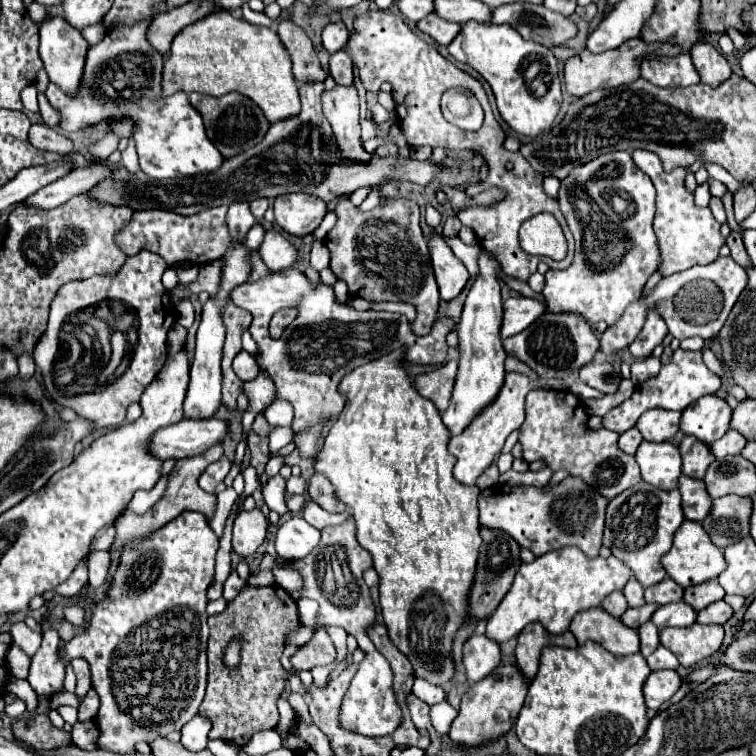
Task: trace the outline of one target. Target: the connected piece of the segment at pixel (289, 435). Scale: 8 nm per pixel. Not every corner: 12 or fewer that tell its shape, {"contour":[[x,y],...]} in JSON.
{"contour":[[275,427],[269,435],[269,453],[289,445],[291,427]]}

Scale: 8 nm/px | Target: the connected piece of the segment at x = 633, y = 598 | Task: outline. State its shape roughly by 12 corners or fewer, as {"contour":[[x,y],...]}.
{"contour":[[635,577],[629,579],[623,593],[629,607],[641,607],[643,587]]}

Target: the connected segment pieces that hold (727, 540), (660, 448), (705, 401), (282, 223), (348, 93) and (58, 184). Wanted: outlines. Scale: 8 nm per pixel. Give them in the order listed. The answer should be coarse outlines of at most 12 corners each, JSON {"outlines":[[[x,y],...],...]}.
{"outlines":[[[751,499],[713,501],[703,527],[725,549],[749,535]],[[643,441],[635,453],[643,481],[677,489],[679,449],[669,441]],[[719,395],[683,411],[681,431],[703,443],[721,439],[731,407]],[[279,195],[279,227],[299,237],[313,233],[327,213],[319,197]],[[357,89],[323,91],[341,155],[369,161],[359,137]],[[91,163],[49,183],[25,203],[53,209],[91,191],[107,163]]]}

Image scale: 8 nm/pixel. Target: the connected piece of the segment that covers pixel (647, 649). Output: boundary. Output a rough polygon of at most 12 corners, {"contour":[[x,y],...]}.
{"contour":[[647,621],[639,627],[641,653],[659,647],[659,629]]}

